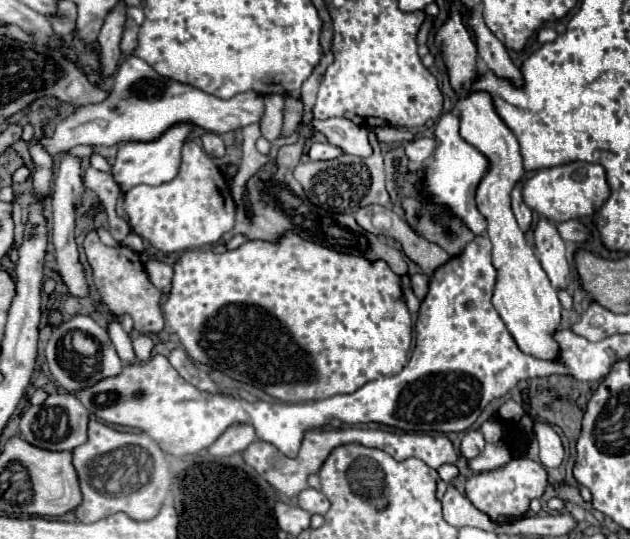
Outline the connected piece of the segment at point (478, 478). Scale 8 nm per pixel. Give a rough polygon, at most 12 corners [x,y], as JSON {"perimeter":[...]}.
{"perimeter":[[529,458],[471,476],[465,494],[497,522],[523,518],[549,484]]}

